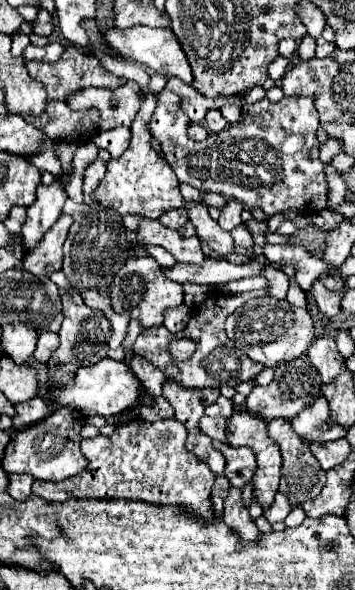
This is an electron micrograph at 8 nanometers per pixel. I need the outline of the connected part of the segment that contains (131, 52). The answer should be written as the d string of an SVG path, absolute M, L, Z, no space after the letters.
M116 26L106 28L104 30L106 42L120 52L120 56L128 62L138 62L144 68L148 68L150 72L158 72L158 74L166 74L166 76L176 76L180 80L184 80L186 84L192 82L192 70L190 64L186 60L186 54L182 50L182 46L176 42L176 36L172 34L170 28L150 28L150 26L132 26L128 30L116 30Z

